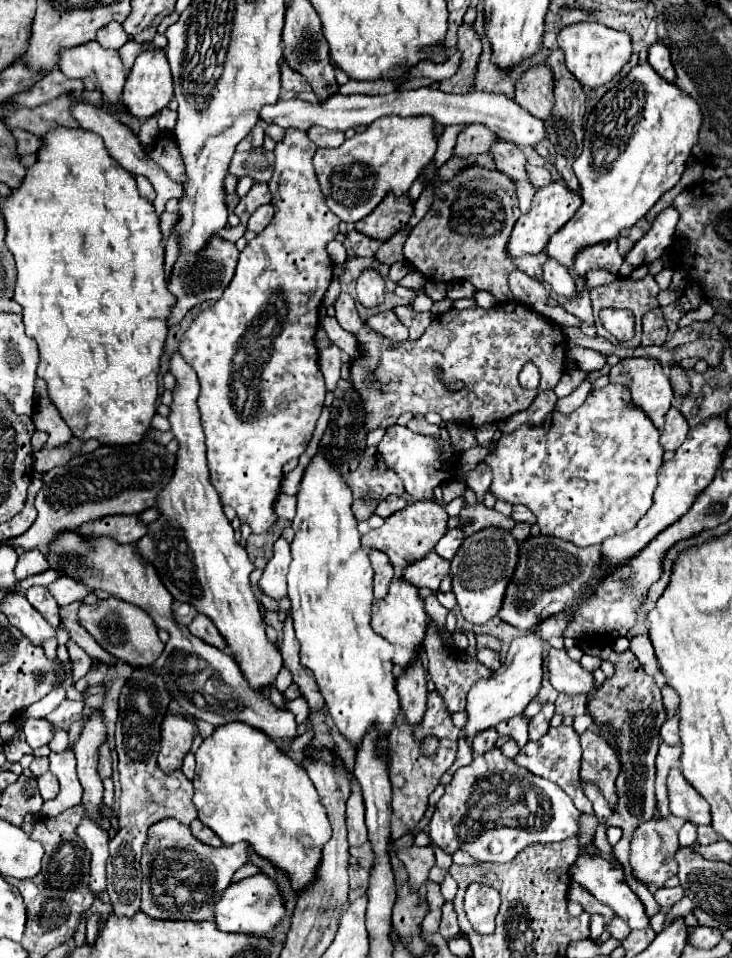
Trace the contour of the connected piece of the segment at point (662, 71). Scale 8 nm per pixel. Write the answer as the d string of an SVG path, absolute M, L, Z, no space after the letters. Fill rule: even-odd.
M654 42L650 48L648 48L648 62L652 64L652 68L662 76L666 78L668 82L674 82L674 68L672 68L672 62L670 62L670 54L666 50L666 46L662 42Z

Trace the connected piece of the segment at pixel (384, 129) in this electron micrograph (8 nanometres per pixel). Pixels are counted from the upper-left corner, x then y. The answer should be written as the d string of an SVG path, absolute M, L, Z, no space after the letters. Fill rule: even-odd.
M390 114L372 122L366 132L344 140L338 148L318 148L312 162L330 210L344 222L358 222L368 216L388 192L396 196L406 194L436 152L438 138L434 128L436 120L428 116L404 118Z

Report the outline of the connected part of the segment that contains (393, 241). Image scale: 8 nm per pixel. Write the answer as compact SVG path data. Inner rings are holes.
M408 230L396 232L390 240L386 240L386 242L380 246L380 250L376 252L376 258L378 258L380 262L386 262L386 264L394 264L394 262L398 262L398 260L404 260L402 248L404 248L406 238L408 238Z

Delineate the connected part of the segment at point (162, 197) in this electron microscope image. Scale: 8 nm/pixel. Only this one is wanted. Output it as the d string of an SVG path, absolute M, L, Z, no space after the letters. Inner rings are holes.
M78 102L76 106L72 106L72 116L78 120L80 128L92 130L92 132L96 132L96 134L102 136L102 140L104 140L104 144L106 144L110 156L112 156L114 160L118 160L118 164L120 164L122 168L126 168L130 174L142 174L142 176L146 176L146 178L152 182L152 186L154 186L154 190L156 190L154 210L156 210L158 216L164 212L166 200L170 200L170 198L182 198L182 192L184 192L182 184L170 180L170 178L164 174L162 168L158 168L152 160L148 160L148 158L144 156L144 152L142 152L142 148L140 148L140 140L138 140L138 138L132 134L132 130L130 130L128 126L124 126L120 120L116 120L114 116L106 114L102 108L92 106L92 104L88 104L88 102Z

